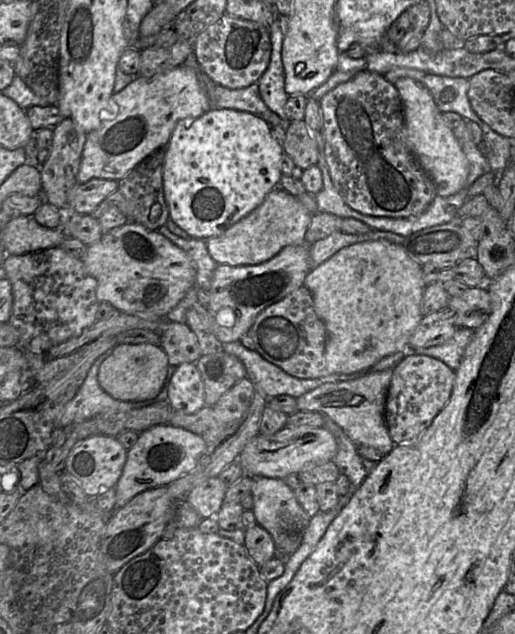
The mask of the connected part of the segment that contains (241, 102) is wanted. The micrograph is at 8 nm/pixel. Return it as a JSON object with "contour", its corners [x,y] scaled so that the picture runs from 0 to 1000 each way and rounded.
{"contour":[[[377,80],[369,84],[355,99],[381,110],[386,126],[394,134],[412,170],[443,170],[509,181],[522,174],[505,151],[501,132],[495,129],[474,139],[449,140],[414,129],[394,117],[381,95]]]}

